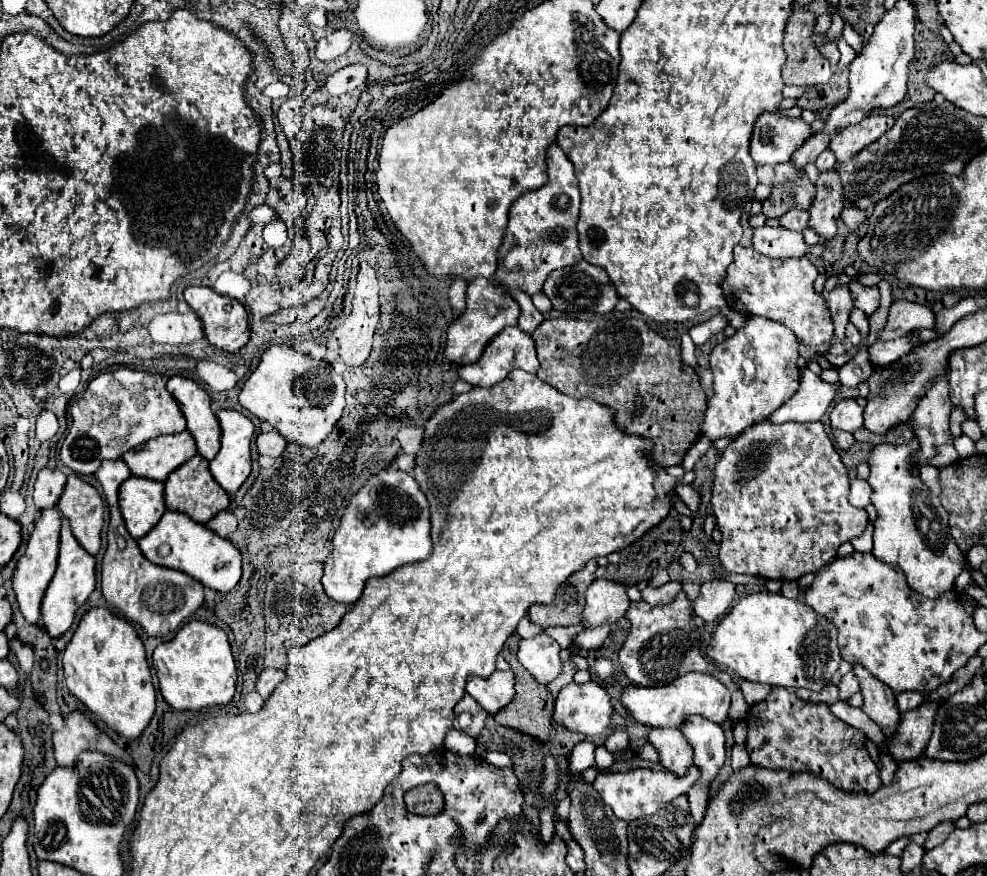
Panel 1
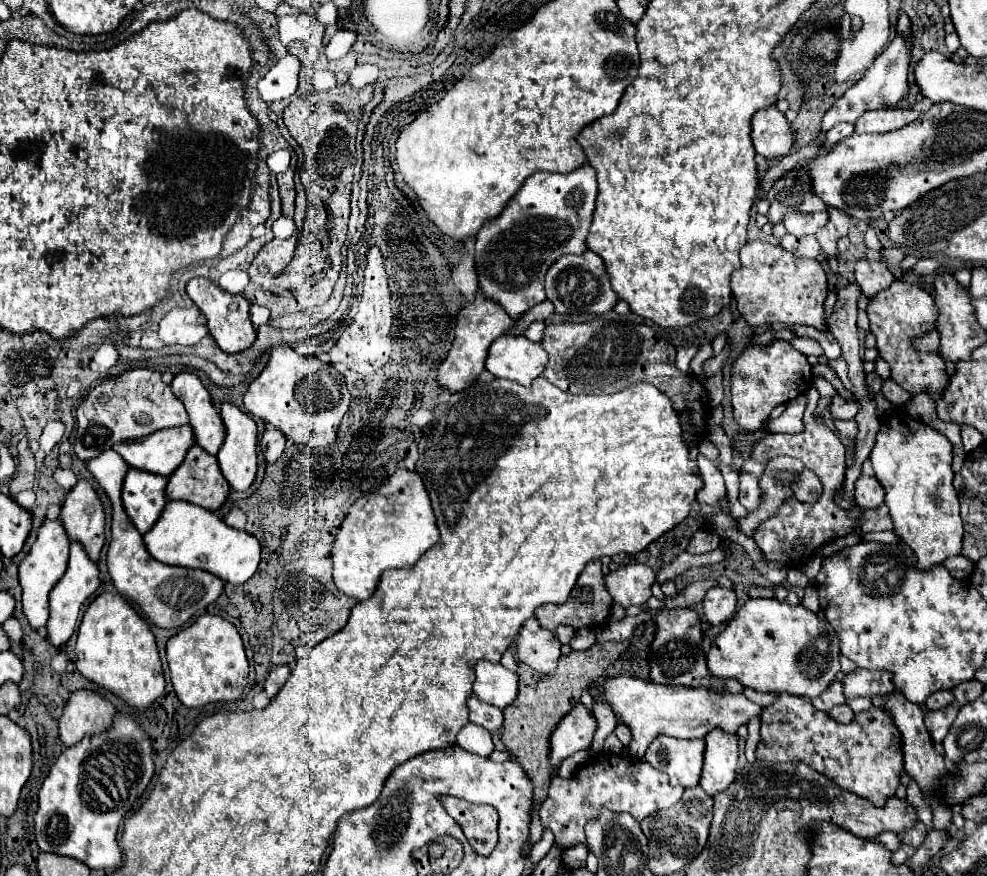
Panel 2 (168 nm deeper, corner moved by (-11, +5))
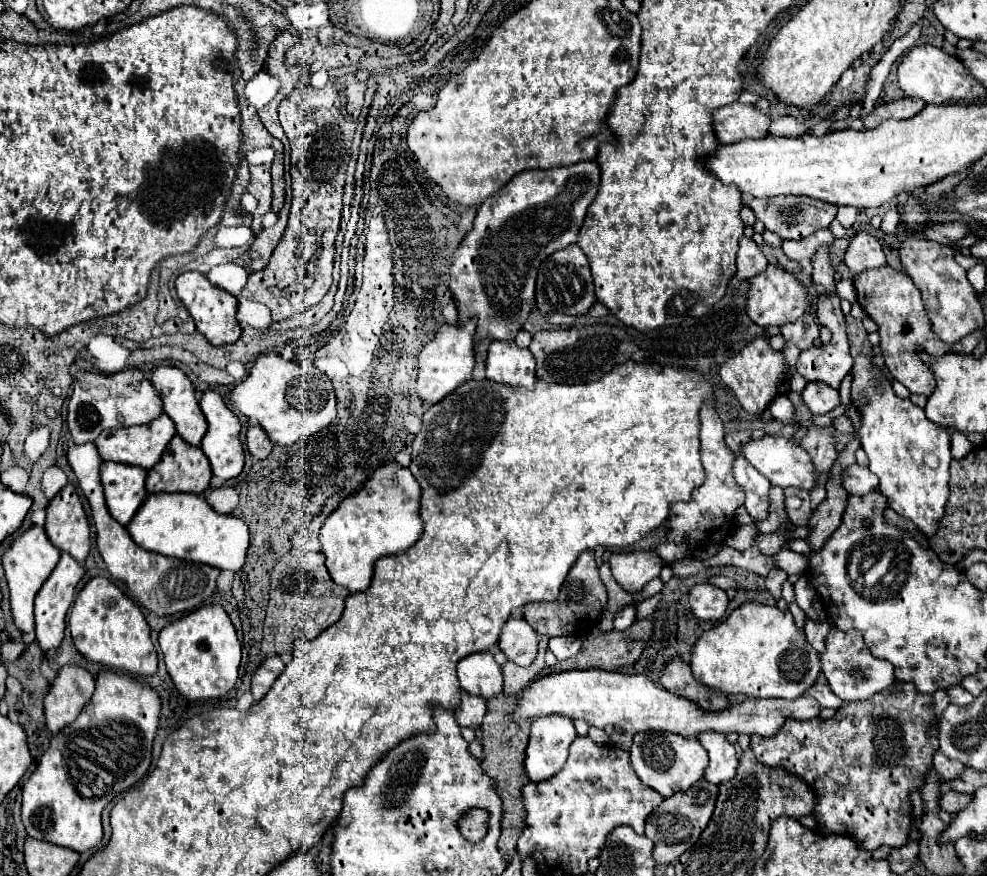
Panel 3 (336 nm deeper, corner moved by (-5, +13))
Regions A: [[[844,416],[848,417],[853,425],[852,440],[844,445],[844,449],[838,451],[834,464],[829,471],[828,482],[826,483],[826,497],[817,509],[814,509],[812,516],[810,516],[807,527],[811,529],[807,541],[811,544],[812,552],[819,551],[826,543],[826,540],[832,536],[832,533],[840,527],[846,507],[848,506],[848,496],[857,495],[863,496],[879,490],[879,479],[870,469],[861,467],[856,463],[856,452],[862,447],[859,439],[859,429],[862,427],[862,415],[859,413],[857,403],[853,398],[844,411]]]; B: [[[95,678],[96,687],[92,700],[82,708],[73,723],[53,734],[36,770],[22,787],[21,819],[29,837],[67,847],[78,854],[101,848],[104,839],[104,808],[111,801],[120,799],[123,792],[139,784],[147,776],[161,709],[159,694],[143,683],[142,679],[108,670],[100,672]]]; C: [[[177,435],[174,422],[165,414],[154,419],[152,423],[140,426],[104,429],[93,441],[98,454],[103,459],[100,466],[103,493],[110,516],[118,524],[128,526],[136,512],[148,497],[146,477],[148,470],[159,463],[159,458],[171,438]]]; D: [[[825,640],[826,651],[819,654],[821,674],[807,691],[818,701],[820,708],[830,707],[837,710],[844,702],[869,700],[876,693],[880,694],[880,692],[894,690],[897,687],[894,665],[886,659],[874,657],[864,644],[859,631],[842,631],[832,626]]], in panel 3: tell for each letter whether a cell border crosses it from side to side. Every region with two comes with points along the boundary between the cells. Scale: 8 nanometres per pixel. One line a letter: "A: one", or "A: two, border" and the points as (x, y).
A: two, border (856, 464), (848, 466), (843, 471), (842, 484), (849, 495)
B: one
C: two, border (103, 462), (114, 461), (134, 464), (147, 470)
D: two, border (821, 674), (825, 677), (829, 688), (843, 702)

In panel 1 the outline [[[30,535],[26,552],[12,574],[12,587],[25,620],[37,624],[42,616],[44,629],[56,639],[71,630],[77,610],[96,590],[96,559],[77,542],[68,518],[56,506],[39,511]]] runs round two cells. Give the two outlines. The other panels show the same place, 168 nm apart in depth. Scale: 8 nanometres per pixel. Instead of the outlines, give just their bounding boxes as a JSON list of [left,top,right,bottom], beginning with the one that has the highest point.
[[12,506,62,624],[41,515,96,638]]

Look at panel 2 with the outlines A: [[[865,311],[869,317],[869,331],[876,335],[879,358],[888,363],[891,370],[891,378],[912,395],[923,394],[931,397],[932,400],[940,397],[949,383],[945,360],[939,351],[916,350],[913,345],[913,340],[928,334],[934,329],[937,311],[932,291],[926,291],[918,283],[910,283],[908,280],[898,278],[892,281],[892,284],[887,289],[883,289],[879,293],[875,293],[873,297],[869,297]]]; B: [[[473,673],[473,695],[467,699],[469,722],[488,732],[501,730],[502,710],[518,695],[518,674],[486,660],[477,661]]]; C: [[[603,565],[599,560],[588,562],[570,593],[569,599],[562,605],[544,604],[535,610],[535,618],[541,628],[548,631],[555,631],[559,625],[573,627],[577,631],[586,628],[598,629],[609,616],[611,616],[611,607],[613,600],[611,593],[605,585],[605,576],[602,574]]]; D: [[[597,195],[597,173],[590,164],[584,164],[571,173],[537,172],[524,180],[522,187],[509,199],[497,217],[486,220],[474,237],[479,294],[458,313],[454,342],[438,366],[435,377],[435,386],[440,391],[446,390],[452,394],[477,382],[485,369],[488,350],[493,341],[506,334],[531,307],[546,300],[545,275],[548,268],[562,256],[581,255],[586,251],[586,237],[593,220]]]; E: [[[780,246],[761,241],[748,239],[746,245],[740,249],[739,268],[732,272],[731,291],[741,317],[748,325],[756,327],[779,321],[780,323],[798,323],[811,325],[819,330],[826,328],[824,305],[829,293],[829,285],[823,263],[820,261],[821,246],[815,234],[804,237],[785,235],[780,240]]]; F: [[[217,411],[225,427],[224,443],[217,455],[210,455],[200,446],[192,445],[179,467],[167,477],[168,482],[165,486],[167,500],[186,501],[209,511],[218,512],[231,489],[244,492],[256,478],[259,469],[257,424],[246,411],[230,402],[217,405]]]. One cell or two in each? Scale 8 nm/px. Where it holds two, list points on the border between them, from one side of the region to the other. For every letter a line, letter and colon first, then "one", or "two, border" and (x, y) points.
A: one
B: two, border (473, 695), (476, 694), (482, 700), (493, 704), (501, 710)
C: one
D: two, border (479, 294), (493, 300), (511, 318), (516, 320)
E: two, border (780, 246), (796, 256), (819, 259)
F: two, border (215, 455), (216, 464), (231, 488)

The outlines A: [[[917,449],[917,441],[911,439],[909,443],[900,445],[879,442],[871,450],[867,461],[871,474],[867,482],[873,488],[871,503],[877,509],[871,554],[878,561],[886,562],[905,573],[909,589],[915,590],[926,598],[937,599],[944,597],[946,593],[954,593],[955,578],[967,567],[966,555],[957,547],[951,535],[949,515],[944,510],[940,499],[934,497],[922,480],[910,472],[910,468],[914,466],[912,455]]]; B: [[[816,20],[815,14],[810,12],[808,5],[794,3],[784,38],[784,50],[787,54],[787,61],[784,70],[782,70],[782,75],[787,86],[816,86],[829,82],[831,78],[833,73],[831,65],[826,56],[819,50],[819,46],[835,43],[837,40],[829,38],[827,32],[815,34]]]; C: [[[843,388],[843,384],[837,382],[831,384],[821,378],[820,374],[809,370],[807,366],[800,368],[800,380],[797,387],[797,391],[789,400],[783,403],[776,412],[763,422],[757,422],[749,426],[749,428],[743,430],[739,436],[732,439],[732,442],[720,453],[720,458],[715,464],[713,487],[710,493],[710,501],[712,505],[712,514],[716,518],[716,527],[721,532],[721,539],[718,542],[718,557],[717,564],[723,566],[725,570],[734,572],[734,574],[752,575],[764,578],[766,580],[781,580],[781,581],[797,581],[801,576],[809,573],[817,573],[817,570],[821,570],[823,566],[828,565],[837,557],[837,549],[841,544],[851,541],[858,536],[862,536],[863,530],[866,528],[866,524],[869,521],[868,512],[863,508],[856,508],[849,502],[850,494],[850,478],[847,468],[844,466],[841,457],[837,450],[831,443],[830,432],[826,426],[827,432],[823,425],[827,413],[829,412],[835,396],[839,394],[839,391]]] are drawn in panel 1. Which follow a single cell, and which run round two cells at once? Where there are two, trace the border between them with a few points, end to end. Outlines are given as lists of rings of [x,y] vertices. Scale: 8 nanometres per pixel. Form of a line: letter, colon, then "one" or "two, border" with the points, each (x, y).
A: one
B: one
C: two, border (768, 418), (770, 421), (779, 423), (790, 420), (800, 422), (822, 421)

